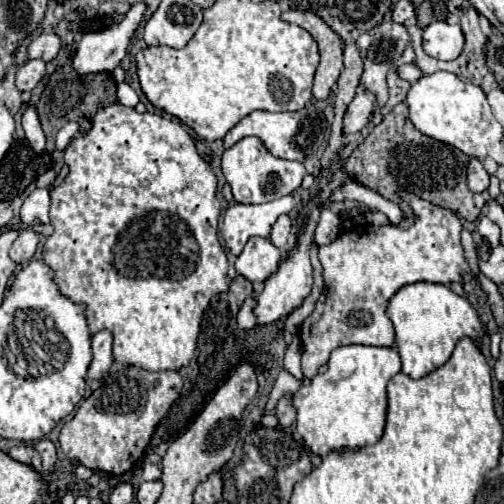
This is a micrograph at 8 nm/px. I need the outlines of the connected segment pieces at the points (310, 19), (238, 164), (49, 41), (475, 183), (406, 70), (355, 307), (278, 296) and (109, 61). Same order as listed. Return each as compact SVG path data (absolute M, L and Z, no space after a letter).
M285 11L281 13L281 19L293 25L299 25L311 33L311 37L319 45L319 67L315 73L315 83L313 83L313 97L319 101L325 101L329 97L331 87L337 83L337 77L343 71L343 51L341 51L341 41L339 35L315 13L309 11Z
M243 137L233 147L225 149L221 157L221 171L227 183L231 185L233 197L237 203L267 203L283 195L289 195L301 185L307 173L303 163L299 161L287 161L287 159L273 157L257 137Z
M47 31L43 35L39 35L37 39L33 39L27 47L27 59L43 59L43 61L51 61L61 49L61 39L53 33Z
M471 157L467 163L467 185L473 193L483 193L489 187L489 173L475 157Z
M401 65L401 67L397 67L397 75L399 75L401 79L409 81L409 83L415 83L423 73L421 73L421 69L415 67L415 65Z
M399 193L413 209L415 221L409 229L395 225L355 225L339 233L329 245L319 247L319 261L323 265L323 291L317 299L315 311L301 323L301 371L307 379L315 377L319 367L329 361L333 349L361 343L377 347L393 347L395 331L387 319L385 309L397 289L415 281L443 283L469 281L471 269L463 257L461 221L459 217L439 205L431 205L415 193Z
M315 207L307 217L305 217L305 227L299 233L295 245L289 253L287 259L283 259L279 263L279 269L265 281L263 291L255 297L257 305L253 309L257 325L269 325L281 317L287 317L293 309L297 309L301 305L301 301L311 293L311 285L313 285L313 277L311 277L311 263L309 263L309 245L313 243L313 235L315 235L315 227L319 223L319 215L321 215L321 207Z
M135 3L119 25L99 33L87 33L81 37L81 41L73 43L75 55L71 57L71 67L75 73L111 73L125 57L127 43L133 37L143 13L145 5Z

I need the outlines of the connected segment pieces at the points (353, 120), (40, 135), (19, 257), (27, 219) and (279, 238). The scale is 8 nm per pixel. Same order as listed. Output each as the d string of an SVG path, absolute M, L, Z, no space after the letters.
M359 89L357 95L355 95L355 99L351 101L351 105L345 111L345 117L343 117L343 133L349 135L349 133L361 131L369 123L369 119L371 119L373 105L375 105L373 93L369 93L365 89Z
M27 105L27 109L23 111L23 121L21 123L23 123L23 131L25 131L25 137L31 143L31 147L37 153L43 153L45 151L45 133L41 129L39 115L37 115L37 109L33 105Z
M31 229L19 231L19 237L15 239L15 243L13 243L11 251L9 251L11 261L15 261L17 265L27 263L33 257L33 253L35 253L37 243L39 243L39 235L35 231L31 231Z
M33 189L21 207L21 223L49 223L49 189Z
M283 215L271 229L271 241L277 249L285 251L289 247L289 239L291 239L291 219L289 215Z

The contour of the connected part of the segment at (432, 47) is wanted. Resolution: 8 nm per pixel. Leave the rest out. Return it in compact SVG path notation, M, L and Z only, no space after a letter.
M431 21L423 29L423 51L441 61L453 61L461 55L465 37L459 25L445 21Z

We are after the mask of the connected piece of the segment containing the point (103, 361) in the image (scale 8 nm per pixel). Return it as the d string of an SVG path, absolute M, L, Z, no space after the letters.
M99 331L91 337L91 349L93 349L93 359L87 371L87 379L101 379L111 363L113 363L113 355L111 355L111 333L109 331Z

